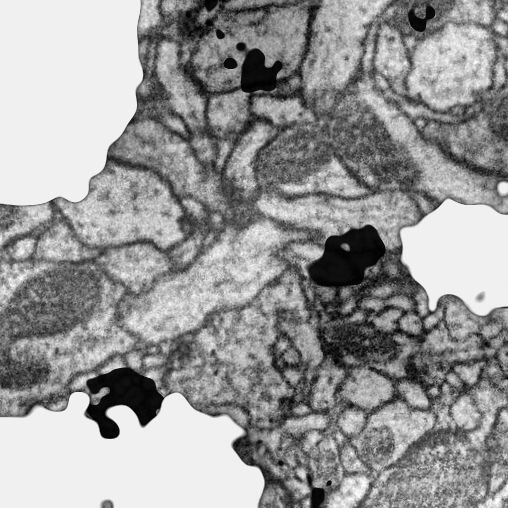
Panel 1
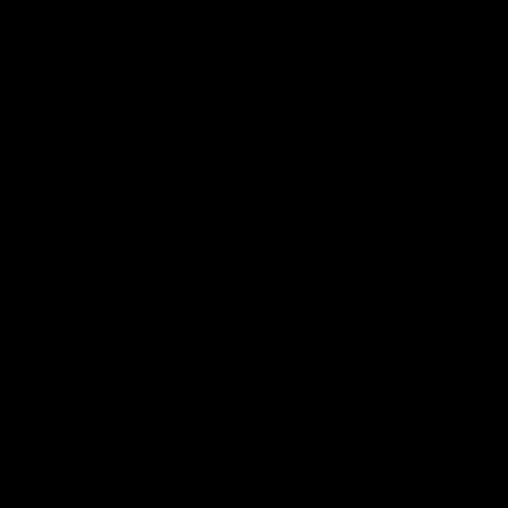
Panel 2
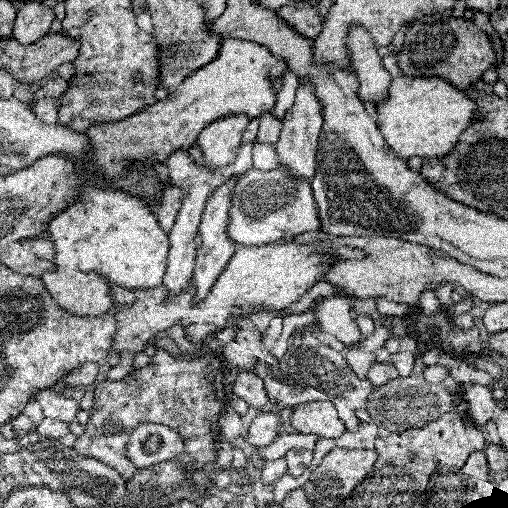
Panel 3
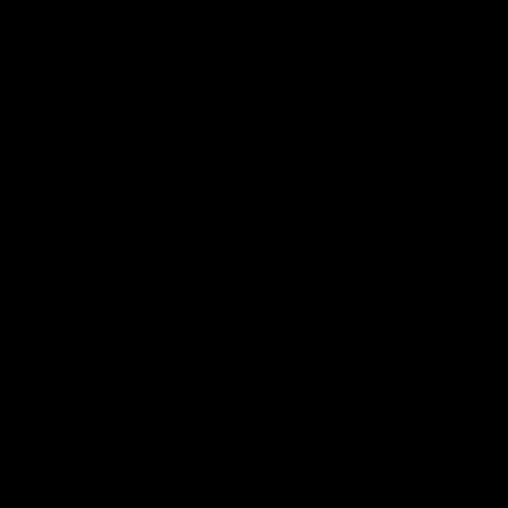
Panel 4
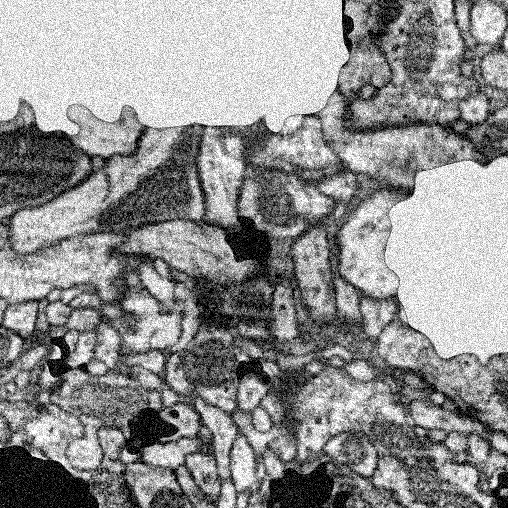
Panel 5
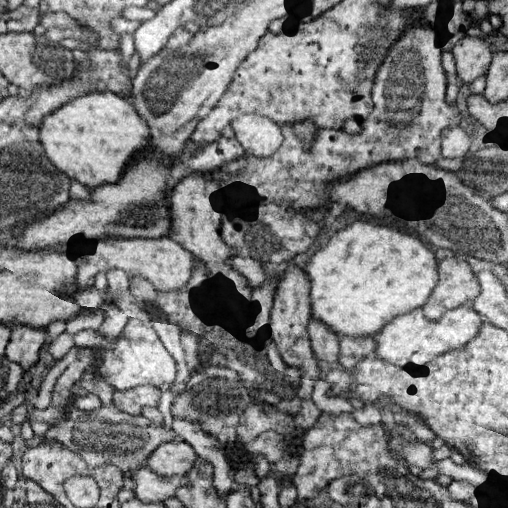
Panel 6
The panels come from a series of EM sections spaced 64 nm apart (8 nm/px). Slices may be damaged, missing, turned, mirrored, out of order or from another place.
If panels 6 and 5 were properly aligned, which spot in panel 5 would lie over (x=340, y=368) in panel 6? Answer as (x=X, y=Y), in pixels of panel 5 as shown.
(x=368, y=338)

